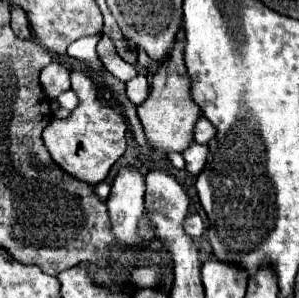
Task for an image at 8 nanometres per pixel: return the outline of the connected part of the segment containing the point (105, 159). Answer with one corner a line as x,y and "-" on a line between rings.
81,70
71,72
71,88
77,92
81,104
65,118
65,120
51,120
49,126
43,130
43,142
51,154
51,158
73,178
97,186
105,180
111,166
123,156
125,152
125,132
127,124
119,110
101,104
97,98
97,88
89,76

